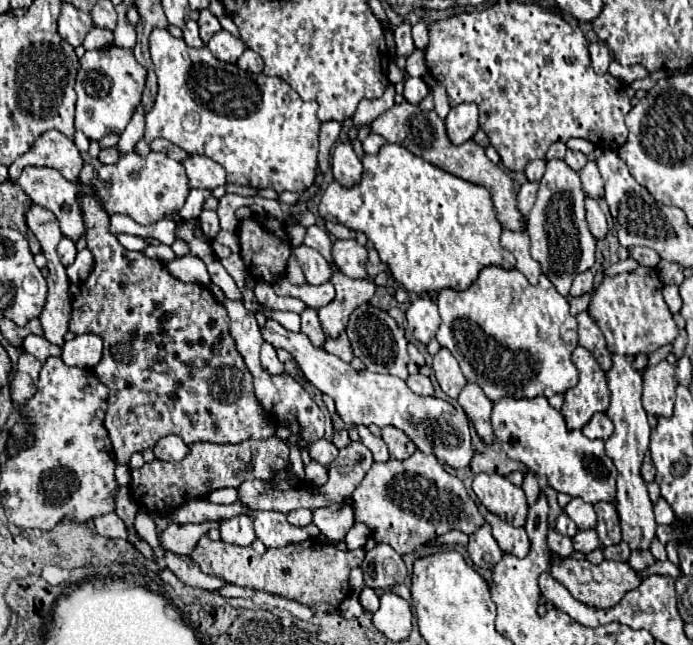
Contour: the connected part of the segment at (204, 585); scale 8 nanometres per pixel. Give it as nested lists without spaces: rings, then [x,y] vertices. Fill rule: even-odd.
[[[167,551],[165,561],[167,561],[167,567],[189,587],[197,587],[197,589],[205,589],[205,591],[219,591],[221,587],[227,585],[225,579],[203,573],[199,569],[199,565],[191,561],[191,557],[183,557],[183,555],[175,555],[175,553]]]

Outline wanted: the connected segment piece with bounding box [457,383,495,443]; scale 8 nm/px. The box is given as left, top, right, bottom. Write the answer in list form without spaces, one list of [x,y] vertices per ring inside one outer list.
[[[467,383],[463,387],[463,391],[459,393],[459,405],[463,407],[463,411],[467,413],[467,417],[473,421],[475,431],[479,433],[479,437],[483,437],[487,443],[493,441],[493,429],[491,429],[491,401],[487,399],[487,395],[483,395],[483,391],[479,391],[479,387],[475,387],[475,383]]]

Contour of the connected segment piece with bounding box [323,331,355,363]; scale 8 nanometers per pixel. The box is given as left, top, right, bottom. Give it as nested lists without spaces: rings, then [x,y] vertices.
[[[341,331],[339,337],[329,337],[325,335],[325,343],[323,343],[323,349],[327,353],[333,353],[337,357],[341,357],[345,363],[351,363],[353,361],[353,347],[351,347],[351,341],[347,339],[347,333]]]

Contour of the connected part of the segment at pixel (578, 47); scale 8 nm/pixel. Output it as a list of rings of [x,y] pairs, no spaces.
[[[513,1],[513,3],[491,5],[489,9],[485,9],[481,13],[463,13],[463,15],[455,15],[455,17],[431,23],[429,25],[429,45],[425,49],[425,61],[427,61],[429,73],[437,81],[441,81],[445,85],[451,107],[461,105],[461,103],[475,103],[475,105],[479,105],[479,125],[489,135],[489,141],[497,149],[497,153],[501,155],[503,165],[507,169],[511,169],[511,171],[525,171],[525,165],[529,161],[533,161],[533,159],[543,159],[547,149],[549,149],[549,145],[555,143],[555,141],[567,143],[573,137],[581,137],[581,139],[591,141],[597,149],[613,149],[613,151],[623,147],[623,143],[627,141],[629,131],[627,131],[627,125],[625,125],[625,115],[629,113],[631,103],[629,103],[629,95],[625,91],[625,85],[619,79],[615,79],[613,75],[609,75],[609,73],[597,75],[591,69],[591,61],[589,61],[587,53],[589,53],[587,51],[587,41],[585,41],[585,37],[583,37],[579,27],[571,27],[559,15],[555,15],[551,11],[545,11],[539,5],[523,5],[523,3],[515,3]]]

